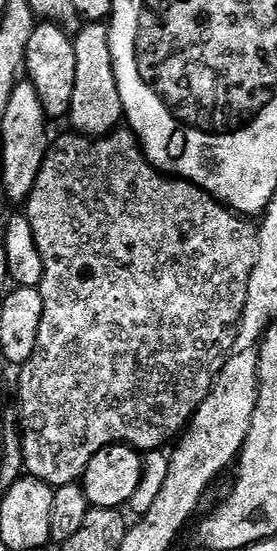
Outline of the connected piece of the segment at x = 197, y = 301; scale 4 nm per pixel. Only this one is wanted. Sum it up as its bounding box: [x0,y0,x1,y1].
[17,129,258,488]

